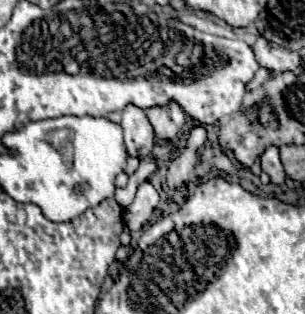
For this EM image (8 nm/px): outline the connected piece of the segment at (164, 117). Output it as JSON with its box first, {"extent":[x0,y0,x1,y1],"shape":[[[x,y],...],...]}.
{"extent":[146,102,186,142],"shape":[[[174,102],[168,106],[162,106],[162,108],[148,108],[146,116],[154,128],[156,138],[164,140],[164,142],[174,142],[186,122],[184,112]]]}

